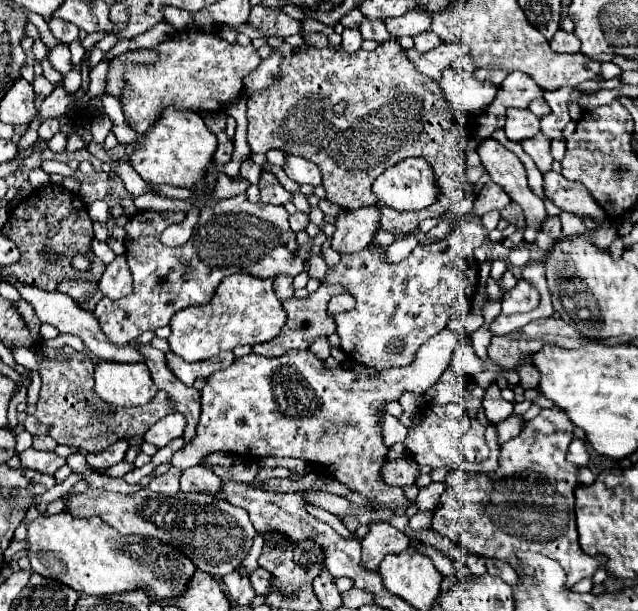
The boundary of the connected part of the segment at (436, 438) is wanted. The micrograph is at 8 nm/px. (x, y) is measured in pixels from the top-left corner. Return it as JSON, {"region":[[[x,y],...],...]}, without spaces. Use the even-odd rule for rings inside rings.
{"region":[[[446,404],[446,406],[428,406],[420,414],[420,424],[408,428],[408,436],[404,440],[406,450],[420,466],[430,468],[450,468],[450,470],[466,470],[466,472],[488,472],[484,464],[470,464],[462,454],[460,436],[470,428],[470,416],[460,404]]]}

